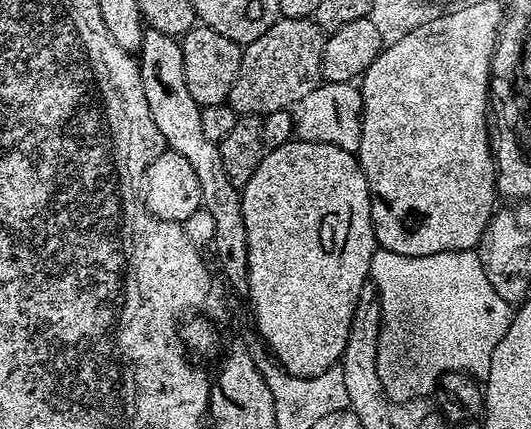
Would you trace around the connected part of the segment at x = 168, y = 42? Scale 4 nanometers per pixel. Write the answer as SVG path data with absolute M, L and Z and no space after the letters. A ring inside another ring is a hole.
M146 28L137 66L141 72L143 95L147 95L147 111L151 111L155 127L159 127L159 135L163 135L166 146L172 152L183 155L183 159L191 163L191 168L199 179L201 209L213 224L213 257L217 260L226 283L241 299L248 298L247 229L243 227L241 195L223 167L220 144L203 135L202 106L197 105L195 99L191 99L191 91L187 91L180 40Z

